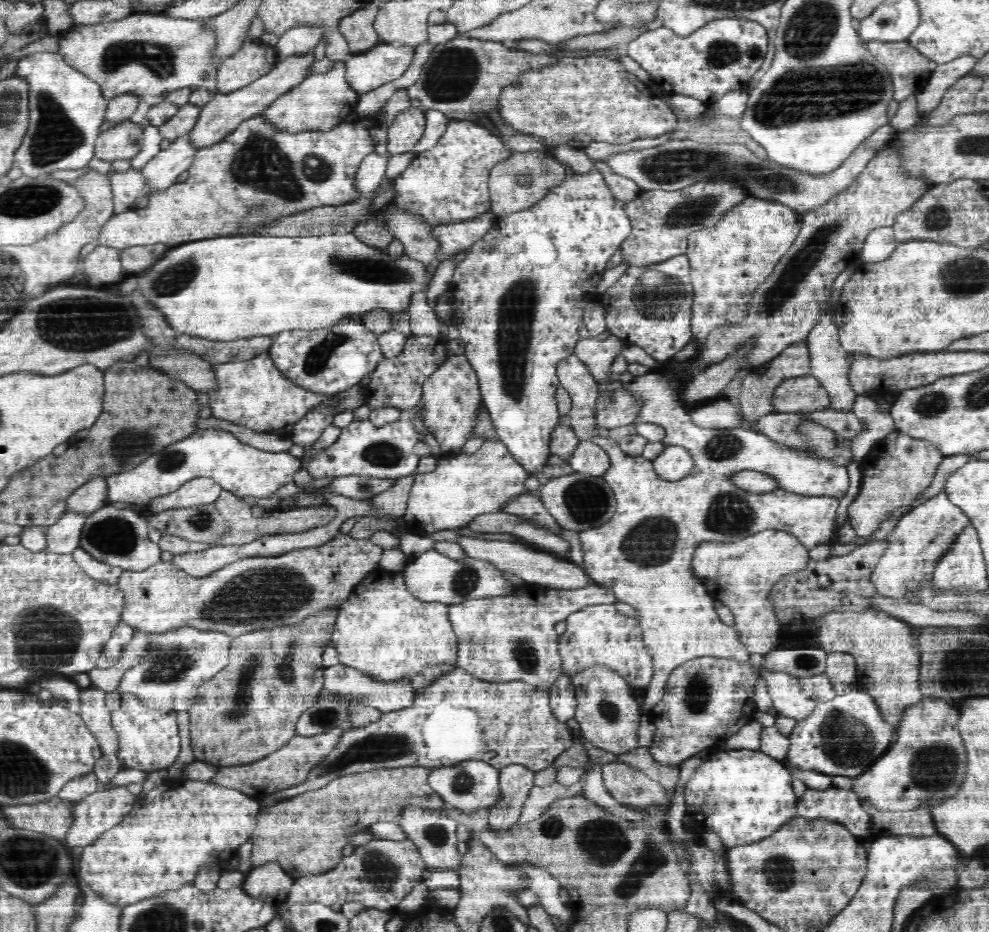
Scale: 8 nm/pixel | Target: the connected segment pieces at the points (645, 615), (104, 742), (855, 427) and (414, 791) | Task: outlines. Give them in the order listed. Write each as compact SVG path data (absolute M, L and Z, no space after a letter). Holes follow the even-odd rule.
M571 354L568 358L561 360L557 366L557 375L559 378L560 386L568 391L570 399L572 399L572 407L570 407L569 414L565 421L567 426L573 429L573 432L578 436L581 441L588 440L594 444L598 444L602 449L606 450L606 453L610 456L610 468L603 475L604 480L610 485L610 488L614 491L617 506L615 508L615 513L611 516L611 520L608 520L604 525L599 527L590 528L586 531L581 531L579 533L579 540L581 542L581 547L583 550L583 563L581 567L585 570L585 573L591 578L591 580L596 584L606 584L609 588L612 588L616 597L617 602L625 602L626 604L632 605L632 608L638 611L638 618L636 620L640 623L640 628L642 629L642 641L644 641L644 647L646 647L646 653L650 653L652 656L653 666L654 666L654 676L652 680L648 682L648 688L646 688L645 696L642 698L641 710L643 713L647 714L656 704L658 704L663 698L664 686L666 685L667 677L670 676L679 665L685 664L696 657L718 657L732 659L735 662L748 662L751 652L739 641L740 635L738 635L738 629L733 626L728 626L724 624L716 614L714 603L715 600L708 594L706 587L703 586L702 582L699 582L698 577L694 575L691 567L691 557L693 556L696 547L701 542L710 541L736 541L742 540L744 537L753 536L755 533L763 532L766 530L776 530L789 533L791 536L798 538L798 540L809 550L818 545L832 546L836 543L836 537L838 536L839 528L836 525L836 508L838 508L839 499L847 493L848 486L850 486L850 478L848 477L848 471L846 467L837 464L836 462L829 462L824 458L819 458L817 454L809 454L809 452L799 452L798 450L793 450L792 448L785 448L778 444L778 442L768 438L764 434L759 434L759 432L753 432L753 430L744 429L742 427L736 428L724 428L724 429L710 429L702 428L693 422L693 418L689 416L690 407L683 404L683 389L684 384L676 384L673 380L665 378L665 376L651 375L647 372L641 377L633 378L634 387L640 389L642 394L645 394L647 398L646 406L642 407L643 417L642 422L652 422L656 425L664 426L666 434L661 442L665 447L678 446L684 448L686 451L690 452L691 459L694 460L696 468L691 470L688 476L684 476L682 480L677 480L670 482L669 480L664 480L656 474L653 468L653 462L650 460L645 460L642 456L632 457L629 454L622 452L619 443L611 439L610 437L600 437L597 436L598 428L594 424L594 408L596 407L596 401L598 401L598 383L596 379L590 374L588 367L575 355ZM742 471L756 471L763 472L764 474L769 473L770 476L776 477L778 483L780 483L780 488L776 491L770 491L765 493L748 492L746 489L742 489L736 483L732 482L732 476L738 474Z
M94 686L81 689L79 714L97 738L104 756L117 756L118 737L111 724L111 712L106 707L105 692Z
M825 408L808 413L808 419L820 427L834 431L845 440L851 440L864 429L864 423L854 415L854 412L840 412L834 408Z
M380 768L341 776L324 788L260 809L250 838L253 845L249 865L276 863L294 880L329 872L342 860L342 848L354 834L368 833L368 826L376 822L397 823L399 810L408 803L440 811L444 808L442 797L428 782L427 768Z

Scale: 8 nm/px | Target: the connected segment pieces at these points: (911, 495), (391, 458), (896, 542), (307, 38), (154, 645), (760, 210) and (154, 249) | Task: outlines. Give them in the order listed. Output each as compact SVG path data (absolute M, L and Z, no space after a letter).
M892 430L881 441L878 441L872 452L860 461L862 472L861 485L858 494L847 508L847 515L850 516L850 527L856 531L856 535L862 538L871 537L880 526L880 523L888 519L888 515L900 506L916 504L916 498L932 484L944 456L934 447L934 444L926 439L915 439L900 432Z
M359 420L342 428L339 438L320 454L308 455L313 446L306 446L301 457L302 466L312 478L338 478L342 476L371 476L372 478L399 479L416 474L420 458L414 453L414 446L418 442L417 431L408 422L394 422L379 428L372 425L370 420Z
M946 489L925 503L916 504L902 515L896 528L886 538L886 550L870 574L870 580L876 590L888 598L913 602L913 596L909 592L913 591L920 581L932 577L938 560L944 556L944 552L948 552L948 548L954 546L956 538L960 537L968 526L968 516L953 503Z
M302 24L286 30L280 36L275 48L279 54L277 62L292 56L299 56L307 50L313 50L322 40L323 24Z
M179 625L178 628L167 629L162 633L148 633L147 646L140 657L140 662L126 670L117 689L121 694L132 693L142 700L176 700L180 706L186 700L188 706L196 696L197 688L230 663L231 636L223 632L194 628L192 625Z
M748 197L726 211L710 228L688 237L685 255L689 257L693 286L693 342L706 340L710 330L742 320L747 300L790 250L801 230L801 215L778 201Z
M161 242L120 249L123 272L125 274L130 274L130 272L138 274L146 271L153 264L156 264L168 250L170 250L168 245Z

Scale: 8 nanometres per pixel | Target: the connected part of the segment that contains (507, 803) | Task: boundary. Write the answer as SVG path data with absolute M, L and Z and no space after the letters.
M508 764L499 770L500 802L488 810L493 828L507 828L520 818L525 800L535 785L534 774L521 764Z

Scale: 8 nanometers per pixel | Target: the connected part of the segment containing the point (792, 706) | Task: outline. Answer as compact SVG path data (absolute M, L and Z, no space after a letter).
M761 672L761 676L764 676L764 680L770 688L768 693L774 700L774 710L778 712L778 716L788 716L788 718L794 718L796 722L808 718L818 704L832 700L835 697L834 687L831 686L830 680L826 678L825 674L803 679L790 676L784 672Z

